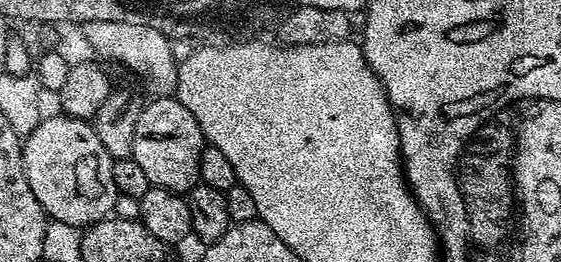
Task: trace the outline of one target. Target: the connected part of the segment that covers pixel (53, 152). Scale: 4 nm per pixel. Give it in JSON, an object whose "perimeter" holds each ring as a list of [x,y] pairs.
{"perimeter":[[[55,112],[52,118],[39,121],[22,147],[29,188],[33,188],[33,196],[37,196],[48,219],[86,228],[112,213],[117,195],[113,184],[116,167],[111,154],[103,154],[106,148],[90,121]]]}

